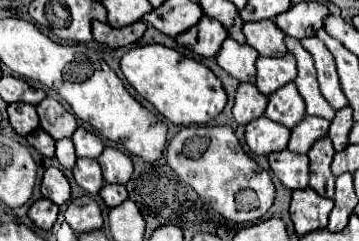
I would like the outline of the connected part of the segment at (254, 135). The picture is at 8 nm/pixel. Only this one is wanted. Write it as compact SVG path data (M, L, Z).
M259 117L245 125L245 141L255 155L269 155L273 151L285 149L291 131L273 123L267 117Z

